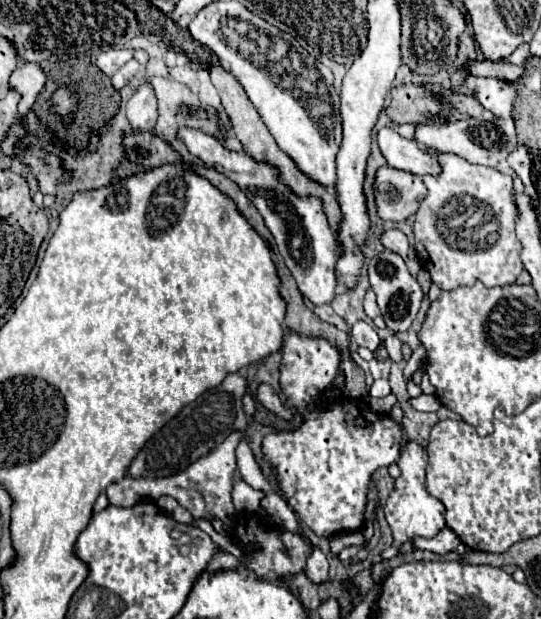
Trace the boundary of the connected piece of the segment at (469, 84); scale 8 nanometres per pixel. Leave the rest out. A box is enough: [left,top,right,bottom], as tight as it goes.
[462,76,516,124]

